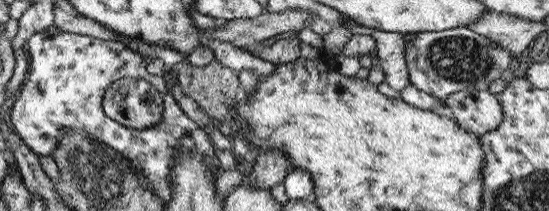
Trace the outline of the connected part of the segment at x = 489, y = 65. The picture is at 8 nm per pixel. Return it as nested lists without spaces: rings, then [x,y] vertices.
[[[466,28],[416,33],[414,40],[405,46],[404,56],[409,84],[442,99],[461,90],[486,91],[488,84],[508,69],[513,58],[505,48]]]

